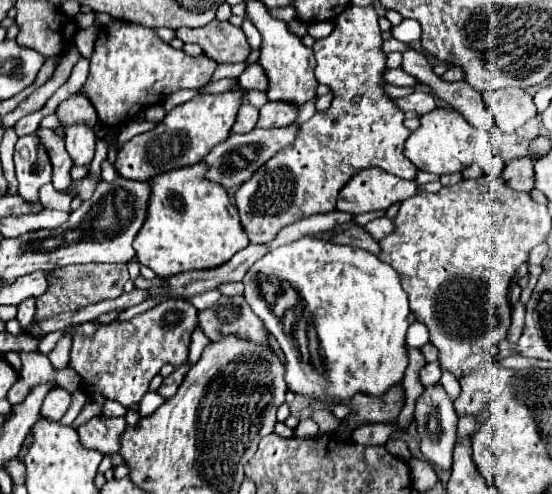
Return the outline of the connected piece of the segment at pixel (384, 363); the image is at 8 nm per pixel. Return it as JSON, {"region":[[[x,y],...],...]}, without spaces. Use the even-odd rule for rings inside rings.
{"region":[[[300,238],[298,242],[290,242],[282,248],[274,248],[264,258],[260,258],[242,278],[244,298],[250,304],[252,312],[264,322],[266,330],[276,338],[280,350],[286,358],[286,386],[290,392],[300,394],[308,400],[308,404],[322,402],[326,406],[340,404],[350,400],[354,394],[370,394],[382,396],[386,390],[402,382],[404,370],[408,366],[408,346],[406,346],[406,330],[408,330],[408,298],[400,286],[400,278],[386,262],[378,256],[352,248],[338,246],[320,238]],[[260,278],[272,278],[274,282],[286,282],[296,292],[298,302],[284,316],[276,316],[268,306],[264,294],[260,292]]]}

